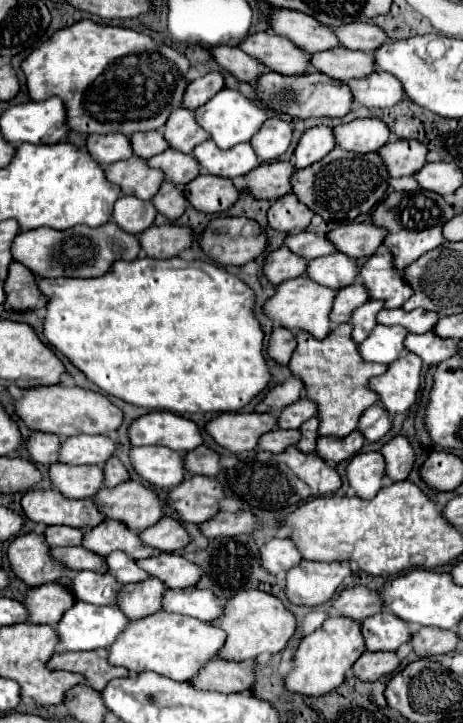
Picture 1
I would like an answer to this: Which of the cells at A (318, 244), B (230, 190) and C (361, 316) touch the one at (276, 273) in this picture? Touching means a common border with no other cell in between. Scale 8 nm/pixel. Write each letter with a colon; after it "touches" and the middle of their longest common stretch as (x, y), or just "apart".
A: touches (295, 253)
B: apart
C: apart

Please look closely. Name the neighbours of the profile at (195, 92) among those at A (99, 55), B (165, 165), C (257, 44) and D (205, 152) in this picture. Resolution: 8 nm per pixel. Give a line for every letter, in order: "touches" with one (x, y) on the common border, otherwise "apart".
A: touches (184, 94)
B: apart
C: apart
D: apart

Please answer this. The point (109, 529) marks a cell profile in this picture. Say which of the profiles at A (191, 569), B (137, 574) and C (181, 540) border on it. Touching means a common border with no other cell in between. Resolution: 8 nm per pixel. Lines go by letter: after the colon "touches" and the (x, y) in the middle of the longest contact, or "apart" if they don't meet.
A: touches (144, 557)
B: touches (123, 553)
C: touches (144, 541)

